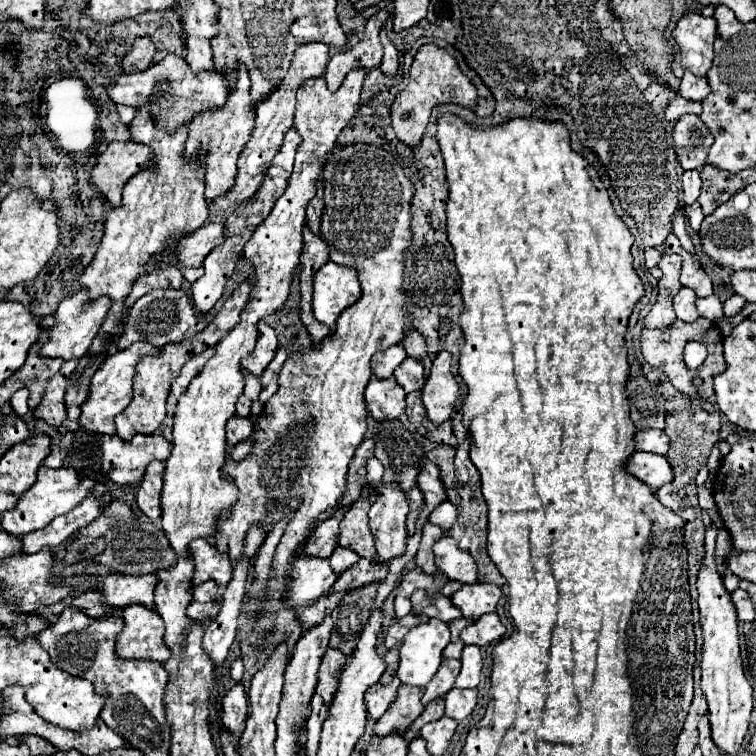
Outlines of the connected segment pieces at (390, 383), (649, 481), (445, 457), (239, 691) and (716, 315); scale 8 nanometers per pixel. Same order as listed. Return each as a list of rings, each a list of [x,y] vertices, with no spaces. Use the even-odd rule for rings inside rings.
[[[373,378],[365,388],[365,404],[375,420],[399,418],[405,412],[405,398],[407,394],[395,378]]]
[[[635,452],[627,462],[627,470],[633,476],[637,476],[639,480],[643,480],[653,492],[673,480],[673,470],[671,470],[667,458],[657,456],[657,454]]]
[[[437,446],[431,452],[427,452],[427,458],[433,460],[439,466],[441,482],[443,482],[445,488],[449,488],[453,484],[453,474],[455,474],[455,466],[453,466],[455,448],[451,448],[451,446]]]
[[[235,684],[227,696],[225,696],[225,710],[223,710],[223,724],[233,734],[235,740],[241,738],[241,732],[245,730],[245,720],[249,716],[249,704],[247,694],[241,684]]]
[[[707,296],[707,298],[697,298],[697,310],[699,316],[717,322],[723,316],[723,304],[717,296]]]

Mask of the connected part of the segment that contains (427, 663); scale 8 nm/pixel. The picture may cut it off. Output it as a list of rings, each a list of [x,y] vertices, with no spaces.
[[[429,618],[405,634],[401,644],[401,662],[397,678],[401,684],[427,686],[437,672],[443,648],[449,644],[449,626],[437,618]]]

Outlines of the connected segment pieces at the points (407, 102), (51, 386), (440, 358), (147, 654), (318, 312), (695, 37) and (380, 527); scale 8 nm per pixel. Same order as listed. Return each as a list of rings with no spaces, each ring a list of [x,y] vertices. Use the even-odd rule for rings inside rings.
[[[425,44],[417,52],[415,62],[411,66],[407,90],[401,92],[395,98],[395,102],[391,104],[391,126],[393,126],[395,134],[397,134],[397,138],[405,146],[415,148],[423,140],[425,126],[427,126],[429,116],[431,116],[431,112],[433,112],[433,108],[437,104],[459,104],[463,108],[475,108],[477,100],[479,100],[479,94],[477,94],[475,86],[459,70],[455,58],[449,52],[445,52],[443,48],[435,46],[435,44]]]
[[[67,360],[63,364],[63,368],[49,380],[43,402],[33,410],[33,418],[35,420],[45,420],[49,426],[59,428],[63,424],[63,420],[67,418],[67,410],[65,410],[65,386],[67,386],[67,378],[71,376],[71,372],[77,368],[77,360]]]
[[[439,352],[433,360],[429,378],[421,390],[421,400],[427,410],[427,418],[433,424],[441,424],[451,418],[453,404],[459,398],[459,384],[451,374],[451,354]]]
[[[133,604],[123,610],[125,628],[117,636],[117,656],[123,660],[169,660],[169,648],[163,644],[163,620],[155,610]]]
[[[327,262],[315,276],[313,312],[315,318],[335,330],[339,314],[361,298],[357,272],[347,266]]]
[[[687,12],[677,22],[673,36],[681,48],[681,66],[697,76],[705,76],[713,62],[713,42],[717,36],[715,18]]]
[[[397,484],[379,488],[379,496],[369,510],[369,528],[375,538],[375,562],[389,564],[405,554],[405,518],[409,504]]]

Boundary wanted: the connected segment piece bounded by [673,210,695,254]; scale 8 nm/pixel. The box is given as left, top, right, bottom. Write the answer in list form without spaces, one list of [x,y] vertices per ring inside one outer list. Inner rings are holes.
[[[679,210],[679,212],[675,214],[675,218],[673,218],[673,234],[681,240],[681,246],[683,246],[689,254],[695,254],[695,248],[693,248],[693,244],[691,244],[689,234],[687,234],[687,224],[685,224],[685,218],[683,218],[681,210]]]

